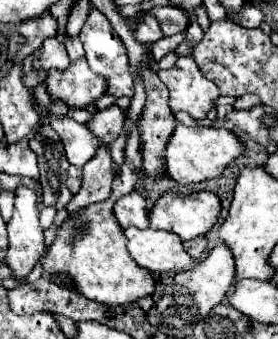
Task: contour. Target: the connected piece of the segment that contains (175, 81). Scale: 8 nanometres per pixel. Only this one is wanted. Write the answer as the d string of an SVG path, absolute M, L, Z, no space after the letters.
M191 56L179 58L171 70L159 70L157 76L169 88L171 112L185 110L195 120L205 118L219 96L219 88L201 74Z

